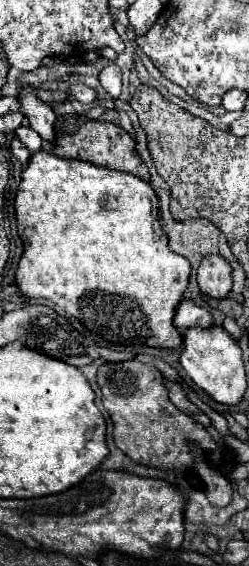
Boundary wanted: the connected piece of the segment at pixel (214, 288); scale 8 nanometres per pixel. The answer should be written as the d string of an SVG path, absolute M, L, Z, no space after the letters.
M220 253L206 255L198 267L198 285L210 297L226 297L226 293L232 289L230 263Z

